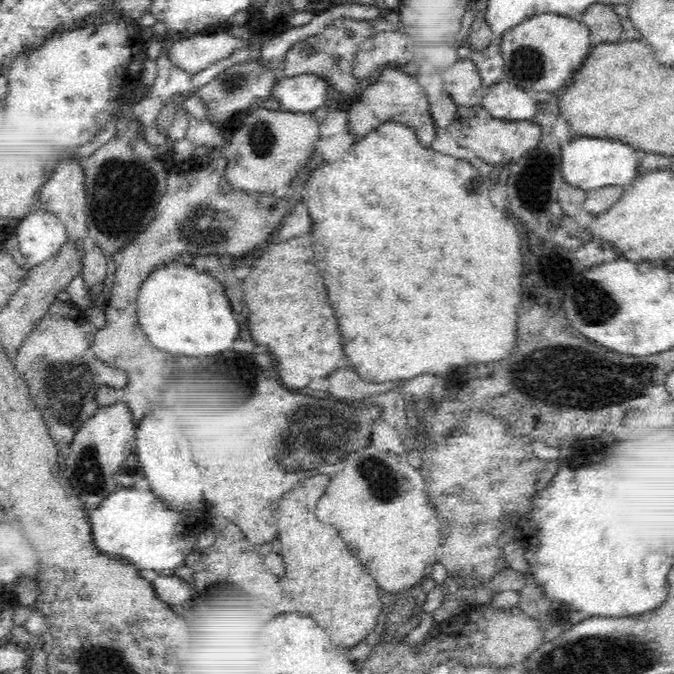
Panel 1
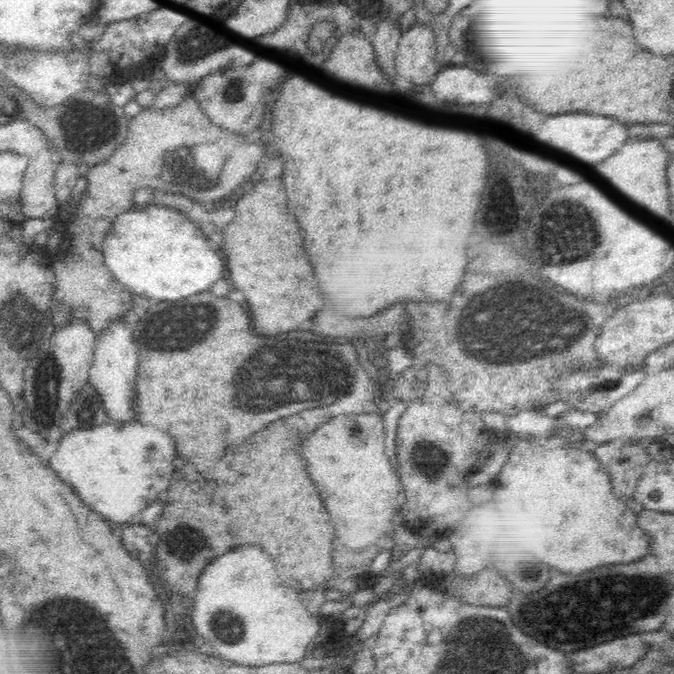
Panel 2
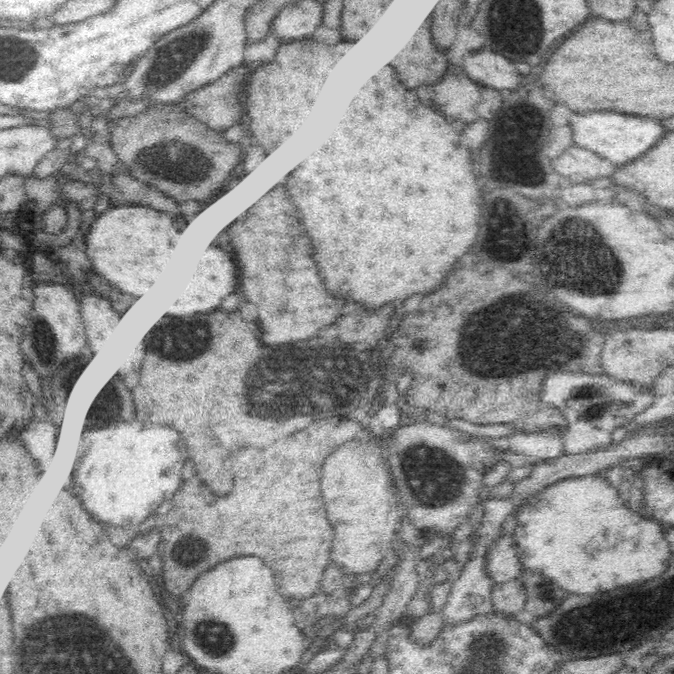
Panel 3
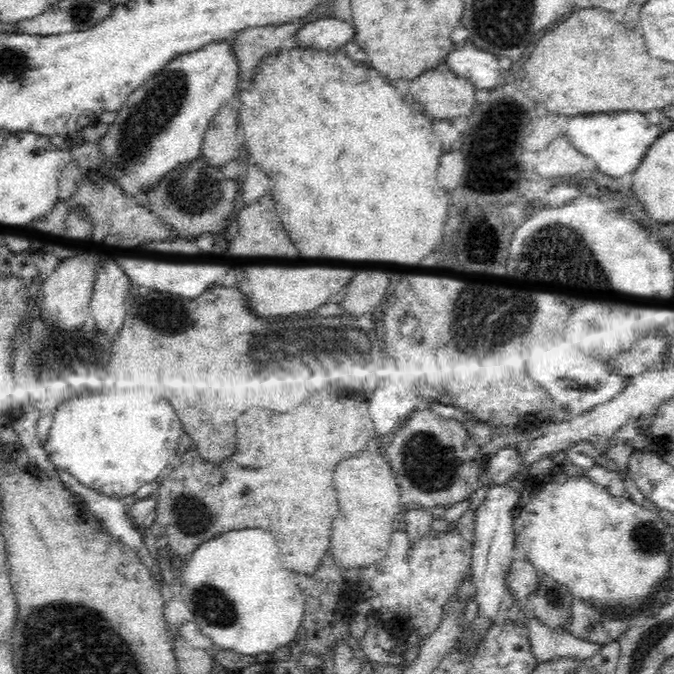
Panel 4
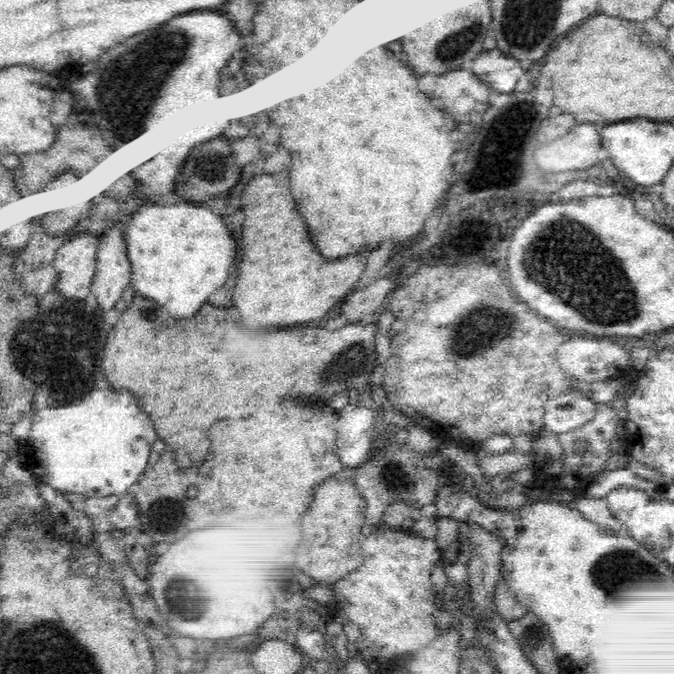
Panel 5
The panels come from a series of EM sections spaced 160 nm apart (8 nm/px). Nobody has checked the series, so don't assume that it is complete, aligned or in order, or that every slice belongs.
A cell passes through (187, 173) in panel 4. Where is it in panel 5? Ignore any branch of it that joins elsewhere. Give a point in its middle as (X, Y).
(209, 173)

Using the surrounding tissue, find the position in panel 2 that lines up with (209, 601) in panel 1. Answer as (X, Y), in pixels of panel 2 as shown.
(166, 552)

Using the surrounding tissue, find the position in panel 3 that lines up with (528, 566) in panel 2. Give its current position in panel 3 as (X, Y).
(534, 577)

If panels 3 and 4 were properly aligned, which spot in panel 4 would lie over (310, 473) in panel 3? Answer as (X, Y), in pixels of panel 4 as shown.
(313, 453)

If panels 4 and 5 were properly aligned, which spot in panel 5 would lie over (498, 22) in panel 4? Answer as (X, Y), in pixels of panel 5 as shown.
(521, 31)

